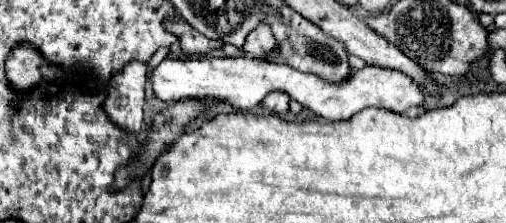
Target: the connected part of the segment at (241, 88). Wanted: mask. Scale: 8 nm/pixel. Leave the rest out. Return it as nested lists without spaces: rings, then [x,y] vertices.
[[[247,56],[239,58],[165,58],[159,66],[151,70],[151,84],[153,92],[163,102],[177,102],[183,98],[207,98],[207,100],[223,100],[237,110],[253,110],[261,104],[261,100],[273,92],[281,90],[287,92],[293,100],[323,116],[325,120],[349,120],[363,108],[377,106],[397,114],[403,114],[411,106],[421,106],[425,102],[423,88],[417,86],[407,74],[389,68],[365,66],[357,70],[345,84],[329,84],[313,74],[305,74],[293,70],[283,62],[271,60],[255,60]]]

